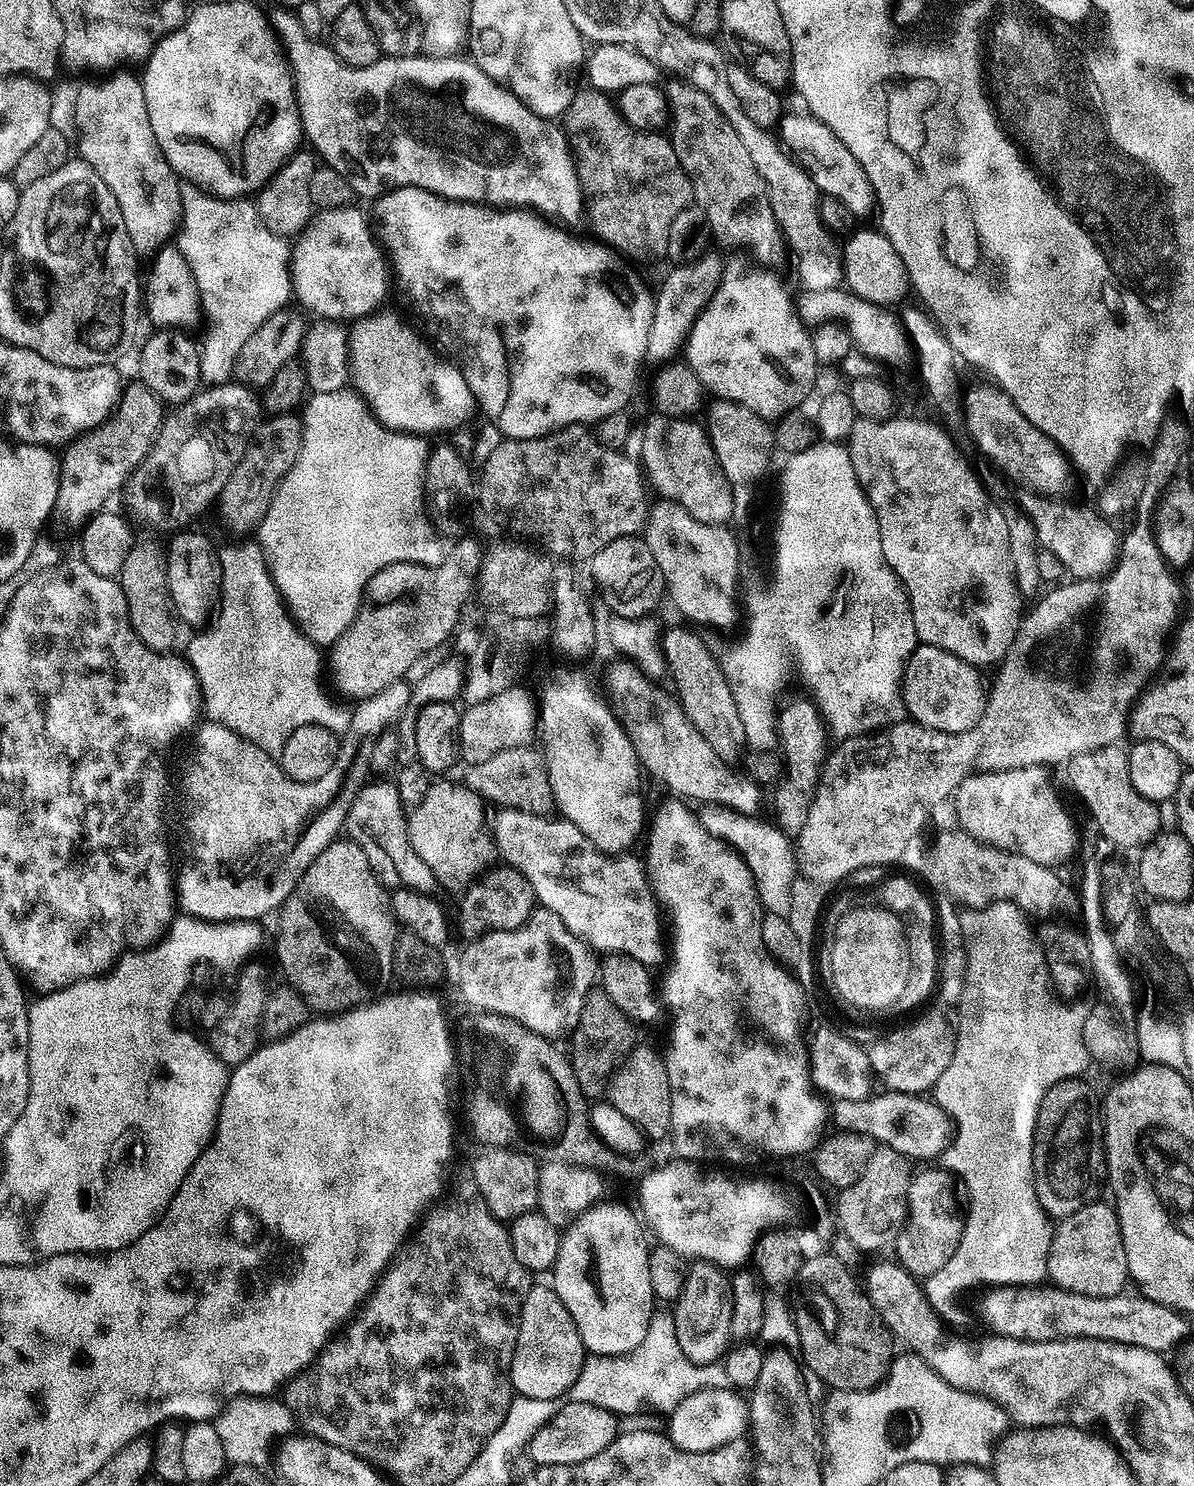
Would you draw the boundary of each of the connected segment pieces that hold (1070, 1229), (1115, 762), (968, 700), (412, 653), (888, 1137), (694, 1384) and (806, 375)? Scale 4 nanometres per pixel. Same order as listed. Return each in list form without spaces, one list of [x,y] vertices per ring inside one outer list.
[[[1100,1203],[1082,1206],[1082,1210],[1063,1217],[1055,1225],[1048,1251],[1047,1279],[1057,1288],[1083,1296],[1110,1298],[1125,1291],[1124,1283],[1127,1285],[1130,1277],[1118,1214],[1111,1203]]]
[[[1113,746],[1090,754],[1078,754],[1078,758],[1068,761],[1066,771],[1073,790],[1088,807],[1097,830],[1110,843],[1139,850],[1160,835],[1157,805],[1134,790],[1134,782],[1130,782],[1128,754],[1123,747]]]
[[[919,643],[910,658],[904,664],[903,678],[901,680],[900,702],[907,710],[909,719],[928,729],[940,730],[943,733],[965,733],[972,730],[981,720],[987,704],[986,688],[982,686],[977,667],[958,659],[940,647]]]
[[[392,564],[388,568],[384,568],[378,574],[374,574],[374,578],[368,583],[366,592],[370,597],[370,602],[365,603],[361,607],[360,613],[356,616],[356,621],[346,630],[346,634],[331,645],[332,664],[330,660],[330,670],[336,674],[336,684],[348,696],[356,696],[355,698],[363,698],[365,696],[376,696],[380,692],[386,690],[386,686],[390,686],[394,682],[405,679],[409,674],[408,671],[423,658],[427,652],[435,650],[439,644],[444,644],[448,640],[448,635],[455,630],[456,624],[461,623],[462,616],[456,613],[456,596],[460,596],[460,580],[464,580],[464,576],[460,576],[460,572],[456,572],[456,568],[432,568],[422,564]]]
[[[883,1091],[882,1096],[869,1095],[862,1101],[833,1099],[830,1120],[840,1132],[857,1132],[876,1141],[877,1145],[896,1151],[909,1160],[932,1160],[943,1157],[953,1135],[954,1126],[948,1115],[931,1099],[909,1092]]]
[[[653,1311],[652,1320],[648,1323],[646,1338],[632,1352],[626,1356],[593,1356],[589,1355],[580,1368],[574,1386],[566,1393],[572,1402],[584,1402],[602,1410],[615,1414],[617,1417],[634,1415],[636,1413],[671,1414],[676,1407],[690,1394],[700,1392],[703,1388],[728,1388],[726,1370],[723,1363],[695,1364],[682,1354],[682,1346],[678,1346],[678,1334],[674,1334],[674,1318],[671,1311]]]
[[[729,259],[725,263],[722,282],[694,322],[684,341],[682,356],[713,397],[733,400],[746,406],[746,410],[754,410],[754,414],[762,419],[775,422],[788,412],[796,412],[799,404],[811,394],[818,365],[814,358],[812,333],[796,313],[794,296],[784,289],[783,282],[772,273],[775,271],[771,267],[748,260]]]

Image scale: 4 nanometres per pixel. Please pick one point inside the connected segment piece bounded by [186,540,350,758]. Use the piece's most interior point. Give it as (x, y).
(259, 675)

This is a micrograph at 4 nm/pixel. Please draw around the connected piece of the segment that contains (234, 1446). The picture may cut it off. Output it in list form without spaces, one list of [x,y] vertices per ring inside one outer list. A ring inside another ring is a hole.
[[[240,1396],[237,1400],[231,1400],[220,1411],[214,1423],[218,1430],[218,1439],[226,1449],[226,1458],[229,1465],[245,1464],[263,1469],[268,1455],[272,1452],[272,1443],[279,1436],[293,1435],[294,1417],[292,1411],[285,1403],[274,1402],[272,1398],[259,1398],[257,1396]]]

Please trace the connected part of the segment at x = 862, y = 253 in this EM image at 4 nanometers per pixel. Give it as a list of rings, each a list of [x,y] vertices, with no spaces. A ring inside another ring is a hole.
[[[872,227],[873,229],[858,228],[847,237],[849,240],[842,244],[843,287],[871,304],[896,306],[892,304],[898,303],[904,295],[909,295],[910,292],[906,266],[902,262],[902,258],[898,258],[898,250],[894,250],[894,246],[890,246],[890,242],[884,237],[883,232],[875,227]]]

